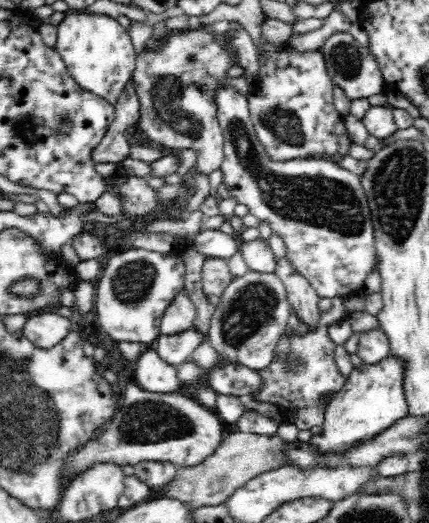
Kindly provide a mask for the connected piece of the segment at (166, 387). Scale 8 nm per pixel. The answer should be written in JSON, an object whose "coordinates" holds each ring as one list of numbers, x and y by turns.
{"coordinates":[[152,348,146,349,138,357,136,376,136,382,148,392,176,393,182,385,176,376,175,367,164,361]]}

